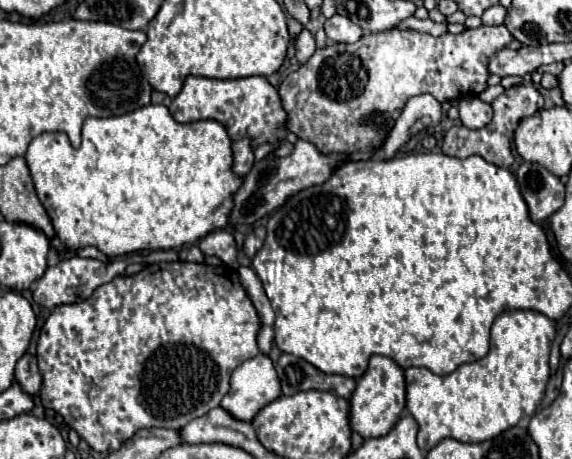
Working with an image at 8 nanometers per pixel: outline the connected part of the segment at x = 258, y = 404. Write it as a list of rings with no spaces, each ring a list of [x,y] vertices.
[[[265,354],[243,362],[231,376],[231,390],[221,406],[235,418],[251,422],[251,418],[269,402],[281,396],[281,384],[273,362]]]

